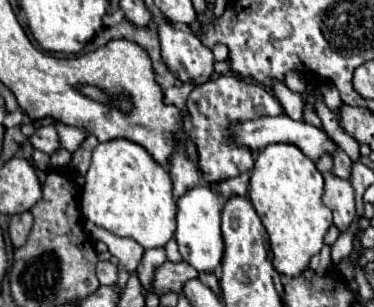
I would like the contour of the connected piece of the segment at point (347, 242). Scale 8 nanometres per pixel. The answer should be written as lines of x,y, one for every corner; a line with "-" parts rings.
353,229
339,235
339,239
333,243
333,263
339,263
343,257
351,253
351,239
353,239

